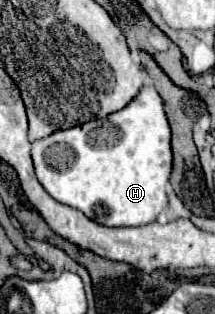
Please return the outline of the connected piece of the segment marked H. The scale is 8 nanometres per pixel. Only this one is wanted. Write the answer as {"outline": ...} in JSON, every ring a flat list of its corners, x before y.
{"outline":[[144,86,124,110,114,112,104,120,92,120,70,130,58,130,48,138,32,142,32,160,44,190,54,200,84,212,90,220,110,228,150,224,168,206,166,186,172,172,170,126,164,114,162,98,152,86]]}

